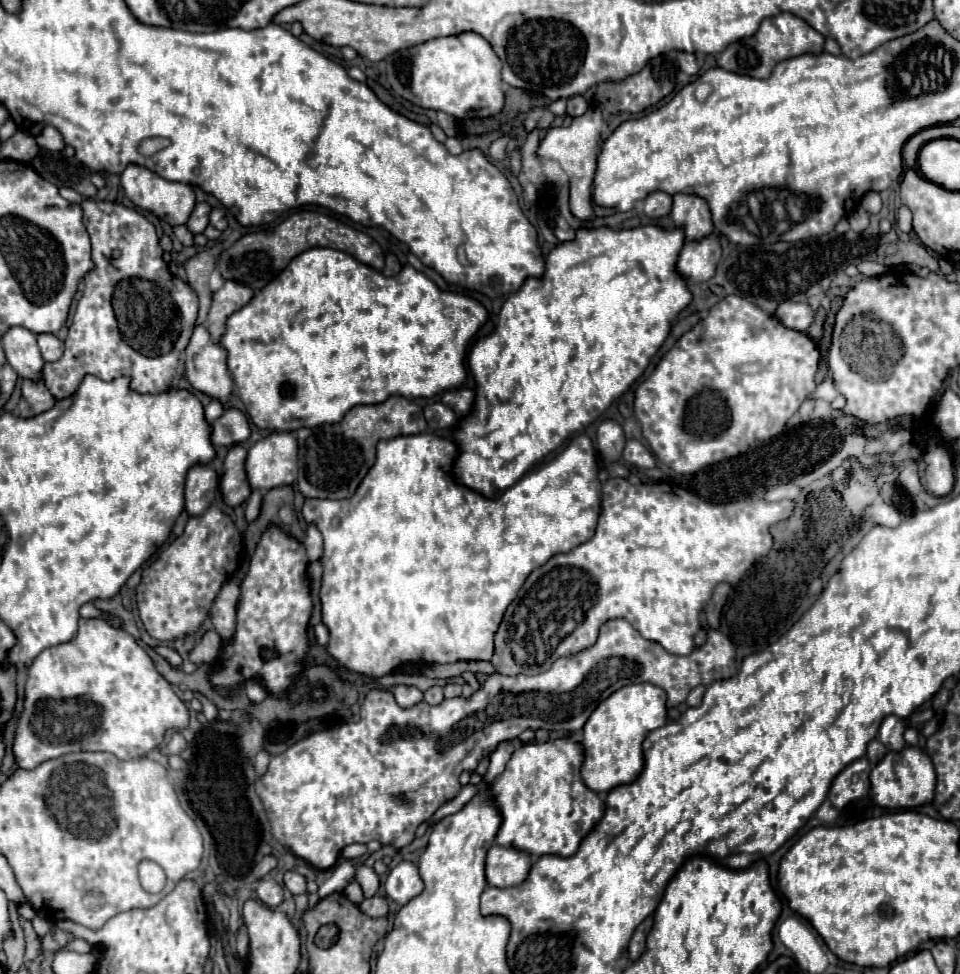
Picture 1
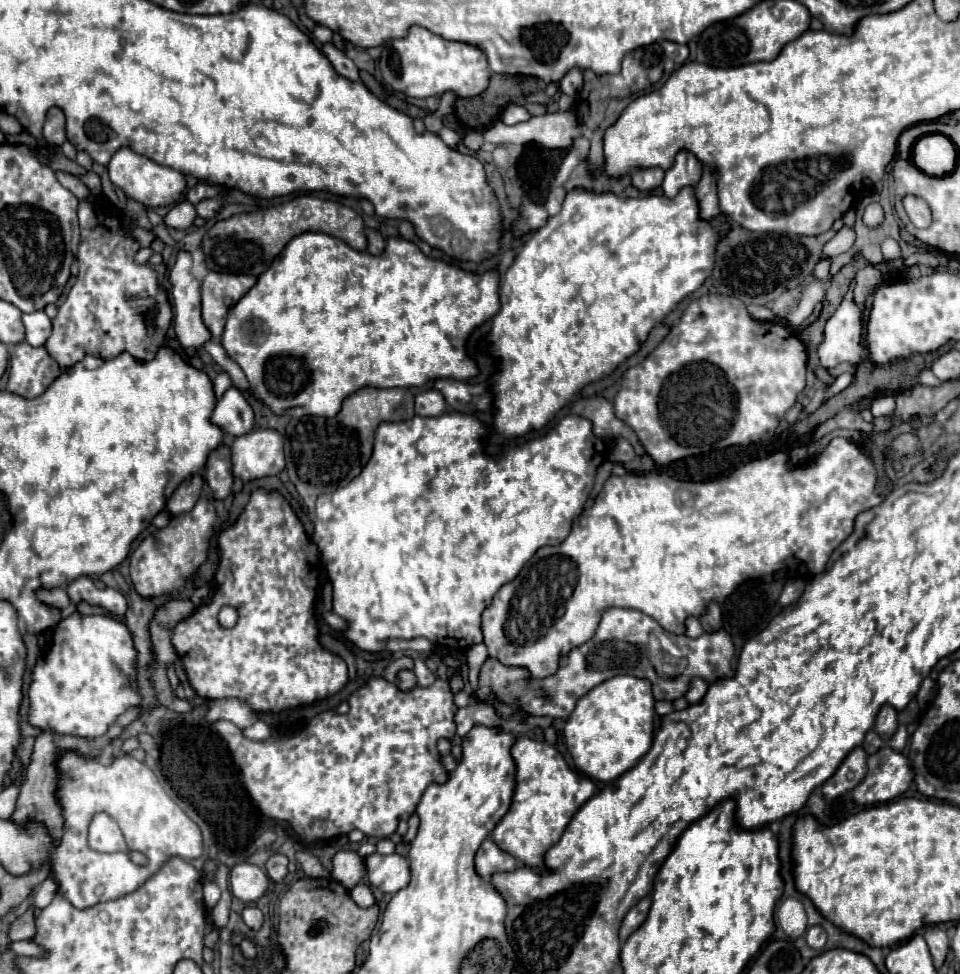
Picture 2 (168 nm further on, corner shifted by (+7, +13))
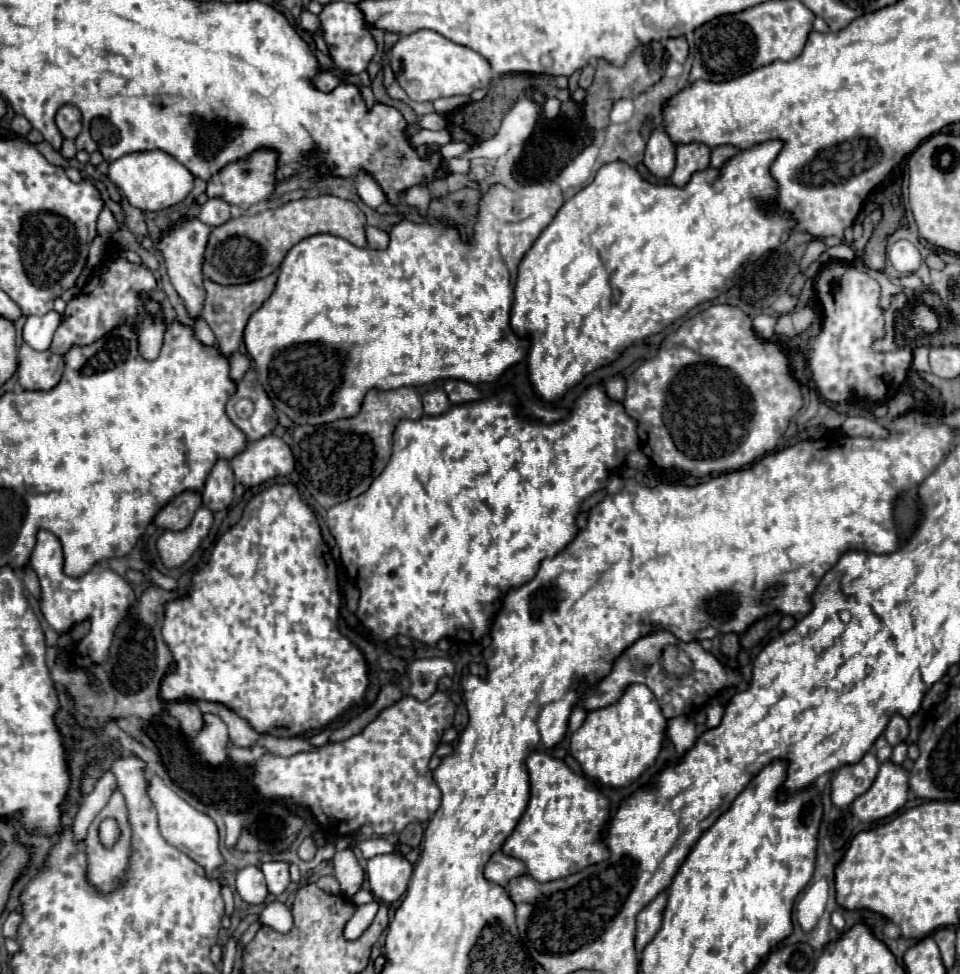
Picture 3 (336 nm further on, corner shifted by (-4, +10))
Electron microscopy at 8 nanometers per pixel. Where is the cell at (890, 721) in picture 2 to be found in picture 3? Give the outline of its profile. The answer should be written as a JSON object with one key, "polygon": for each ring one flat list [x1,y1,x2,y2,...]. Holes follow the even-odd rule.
{"polygon":[[894,715,884,731,884,737,892,747,898,745,900,741,904,741,908,737,908,721,902,715]]}

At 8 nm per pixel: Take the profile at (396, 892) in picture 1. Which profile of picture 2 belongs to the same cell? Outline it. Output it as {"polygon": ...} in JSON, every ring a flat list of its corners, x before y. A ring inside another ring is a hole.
{"polygon":[[369,854,365,858,367,880,383,894,397,892,409,882,409,862,399,854]]}

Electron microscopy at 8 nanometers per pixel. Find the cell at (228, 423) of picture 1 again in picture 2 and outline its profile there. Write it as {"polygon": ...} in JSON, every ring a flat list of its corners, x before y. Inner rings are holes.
{"polygon":[[231,386,217,402,211,422,217,424,219,428,223,428,223,432,227,432,231,436,243,436,253,430,255,412,253,412,251,404,247,402,247,398,237,388]]}

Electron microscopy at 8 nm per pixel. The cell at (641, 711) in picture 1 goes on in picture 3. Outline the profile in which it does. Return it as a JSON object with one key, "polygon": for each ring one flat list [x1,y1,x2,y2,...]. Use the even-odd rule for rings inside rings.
{"polygon":[[634,683,624,689,618,703,604,707,604,709,590,711,586,715,582,727,578,731,574,731,570,737,570,753,576,757,576,761,582,765,582,769,588,777,598,779,606,787,624,787,624,785,632,783,636,777,640,777,656,761,656,757,662,749,664,735,666,735,666,717,658,705,654,693,650,693,650,689,646,689,646,685]]}

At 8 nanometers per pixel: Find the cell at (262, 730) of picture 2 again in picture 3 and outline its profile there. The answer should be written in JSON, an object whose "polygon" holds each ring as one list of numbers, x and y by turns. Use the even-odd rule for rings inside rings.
{"polygon":[[200,701,196,703,204,713,216,713,220,715,226,725,228,725,228,733,230,733,230,743,234,747,242,747,242,749,248,749,252,747,254,743,258,743,258,739,262,737,262,733,258,733,248,721,244,721,242,717,238,717,234,711,226,709,224,705,218,705,218,703,210,703,210,701]]}

